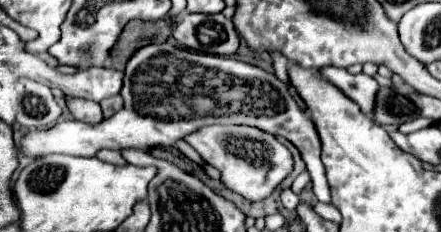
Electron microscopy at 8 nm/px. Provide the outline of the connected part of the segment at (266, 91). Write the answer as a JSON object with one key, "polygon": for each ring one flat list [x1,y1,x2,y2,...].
{"polygon":[[168,41,150,43,138,49,138,53,134,53,126,63,122,97,124,107,110,119,104,119,102,125,86,125,72,119,46,129,30,129,20,137,20,145,16,149,28,159,42,159,50,153,94,157,98,149,106,147,136,147,146,151,156,145,174,145,204,125,250,125,292,141,308,167,314,195,322,203,331,202,324,165,318,161,320,139,316,127,310,117,300,111,286,85,272,73,236,59,182,49]]}

